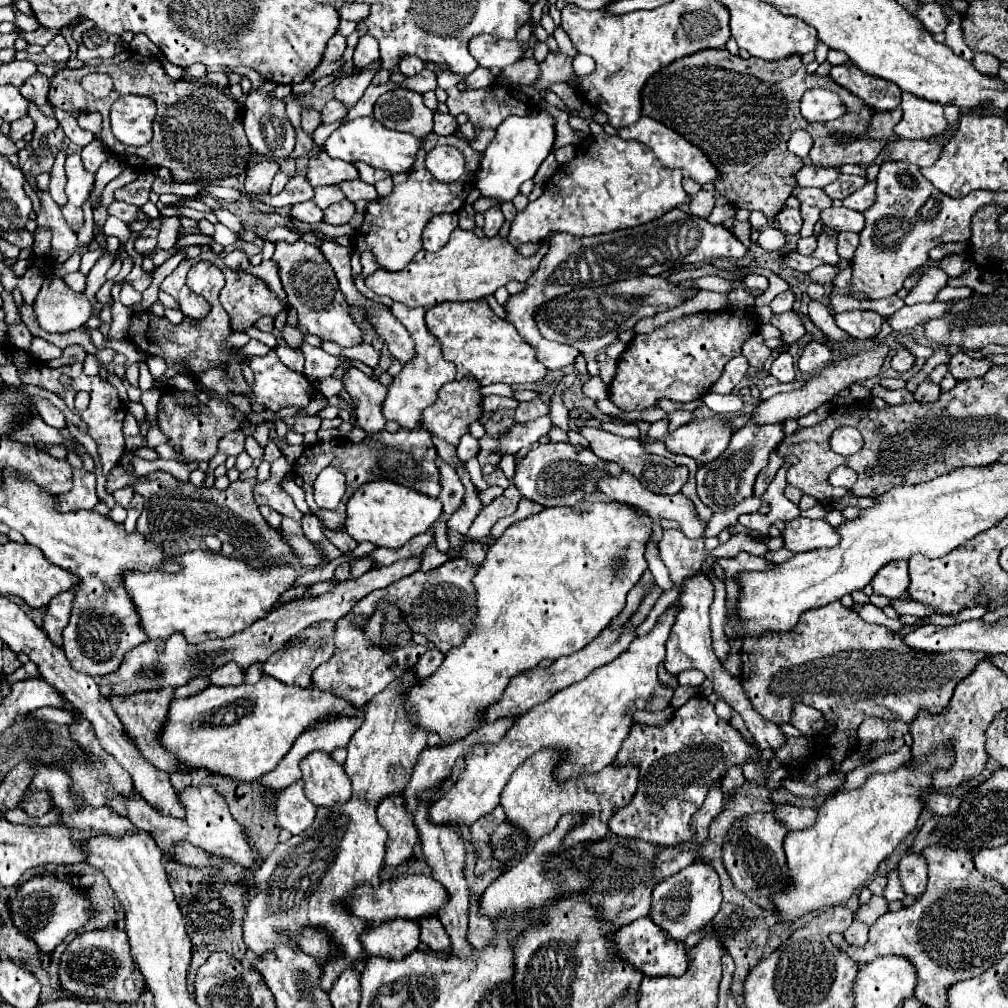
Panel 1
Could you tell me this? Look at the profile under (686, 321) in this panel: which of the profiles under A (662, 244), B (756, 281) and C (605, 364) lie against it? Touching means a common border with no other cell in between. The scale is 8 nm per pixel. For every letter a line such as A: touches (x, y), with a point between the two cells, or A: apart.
A: apart
B: apart
C: touches (615, 373)

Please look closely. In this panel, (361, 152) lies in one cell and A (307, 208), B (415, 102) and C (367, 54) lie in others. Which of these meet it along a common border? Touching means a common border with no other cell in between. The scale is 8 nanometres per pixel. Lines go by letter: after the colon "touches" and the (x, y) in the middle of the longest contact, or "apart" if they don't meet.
A: apart
B: touches (396, 130)
C: apart

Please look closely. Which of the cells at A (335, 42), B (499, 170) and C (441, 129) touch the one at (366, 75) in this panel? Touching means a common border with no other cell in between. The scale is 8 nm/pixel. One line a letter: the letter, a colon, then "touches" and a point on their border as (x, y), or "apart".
A: apart
B: apart
C: apart

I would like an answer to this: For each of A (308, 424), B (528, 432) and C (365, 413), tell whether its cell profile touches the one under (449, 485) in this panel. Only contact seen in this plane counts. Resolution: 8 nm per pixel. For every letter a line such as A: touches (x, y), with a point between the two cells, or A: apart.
A: apart
B: apart
C: apart

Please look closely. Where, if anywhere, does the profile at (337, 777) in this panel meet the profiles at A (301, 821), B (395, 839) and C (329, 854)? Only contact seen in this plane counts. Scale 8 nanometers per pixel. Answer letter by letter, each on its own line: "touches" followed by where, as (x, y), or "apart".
A: touches (306, 795)
B: apart
C: touches (350, 788)

